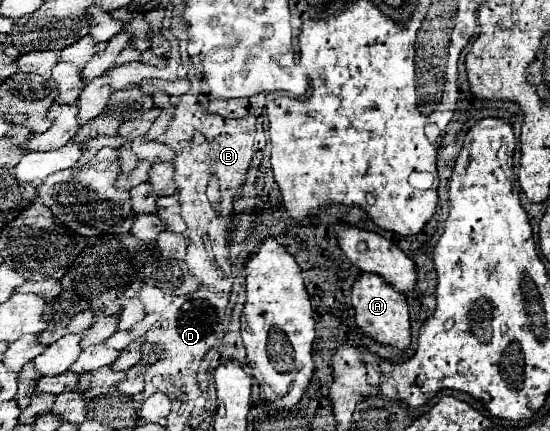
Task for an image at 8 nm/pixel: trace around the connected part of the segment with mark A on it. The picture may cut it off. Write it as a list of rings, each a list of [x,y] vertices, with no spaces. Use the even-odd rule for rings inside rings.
[[[361,273],[361,277],[357,277],[351,295],[353,295],[355,321],[357,321],[357,327],[363,331],[363,335],[371,337],[381,345],[393,345],[399,351],[409,349],[411,325],[409,325],[409,307],[407,307],[405,295],[397,293],[381,277],[369,275],[369,273]]]

